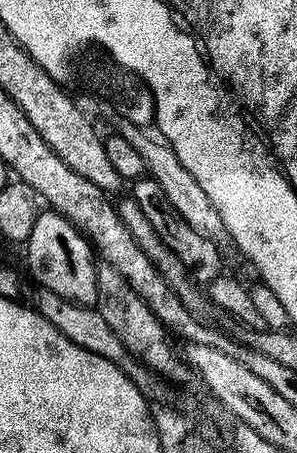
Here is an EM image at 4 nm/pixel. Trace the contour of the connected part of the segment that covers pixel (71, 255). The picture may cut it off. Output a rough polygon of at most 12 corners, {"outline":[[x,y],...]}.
{"outline":[[37,213],[28,266],[45,290],[96,306],[92,246],[68,219]]}

